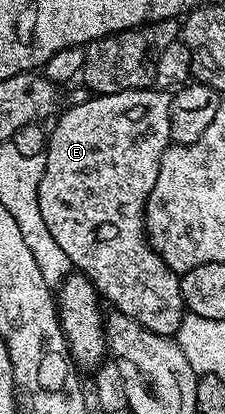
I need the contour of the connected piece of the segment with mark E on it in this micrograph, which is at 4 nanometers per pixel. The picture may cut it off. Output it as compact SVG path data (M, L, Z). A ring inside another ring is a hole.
M150 86L147 88L136 88L135 90L123 90L119 94L107 94L106 96L93 94L90 100L82 105L66 107L63 111L65 113L61 117L59 117L60 115L56 117L56 120L58 119L57 125L54 126L53 132L51 128L47 136L44 150L46 165L43 167L42 180L38 186L38 200L40 213L43 214L43 220L47 224L47 228L51 230L51 235L56 242L59 242L60 249L63 250L70 260L72 267L80 275L93 281L98 293L106 301L109 299L117 307L114 309L120 315L139 322L139 326L143 326L155 334L173 338L176 337L179 326L187 314L187 309L183 302L183 294L181 293L181 277L178 273L171 271L167 266L167 262L163 262L163 258L153 249L153 245L149 243L149 238L145 234L145 200L155 186L155 178L159 178L159 166L161 165L163 154L171 146L169 134L170 103L171 96L168 91L158 90L156 87Z

